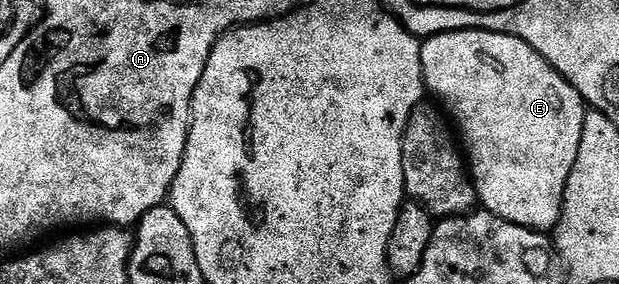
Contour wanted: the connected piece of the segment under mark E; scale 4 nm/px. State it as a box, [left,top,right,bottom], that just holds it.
[422,29,589,232]

